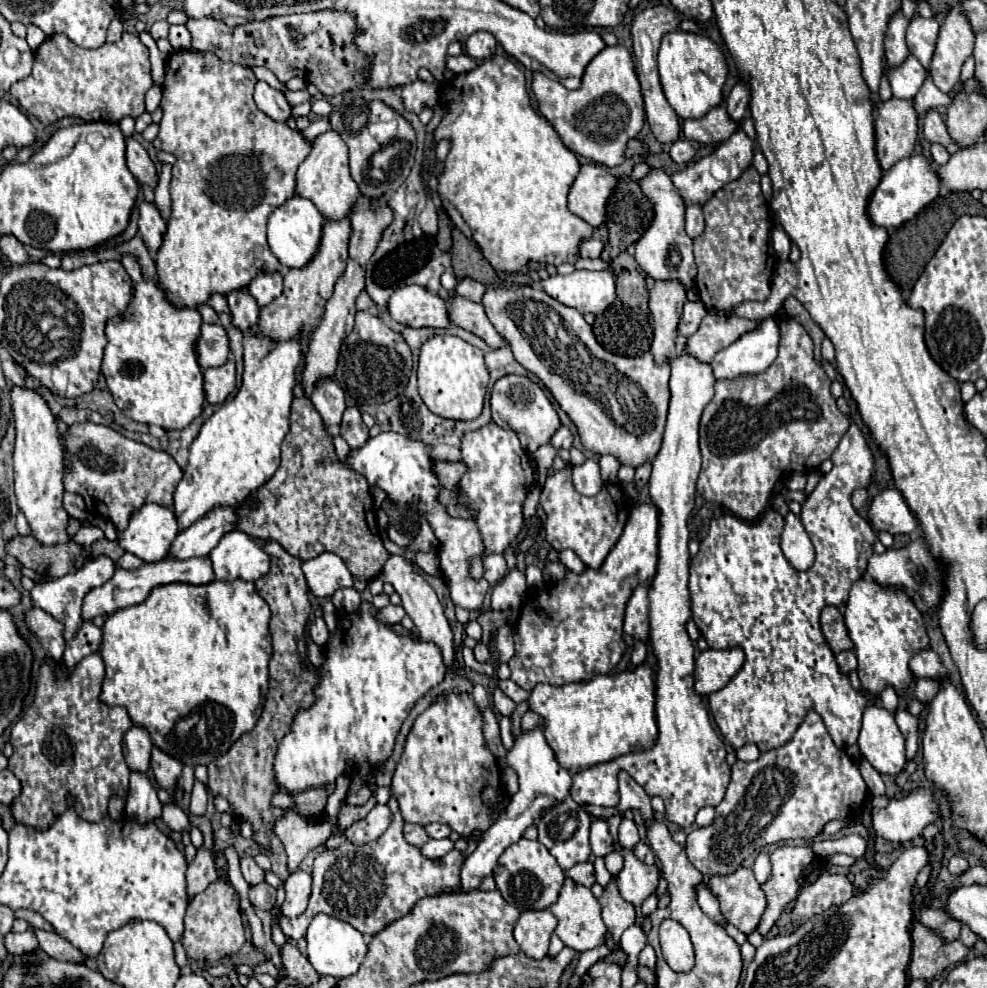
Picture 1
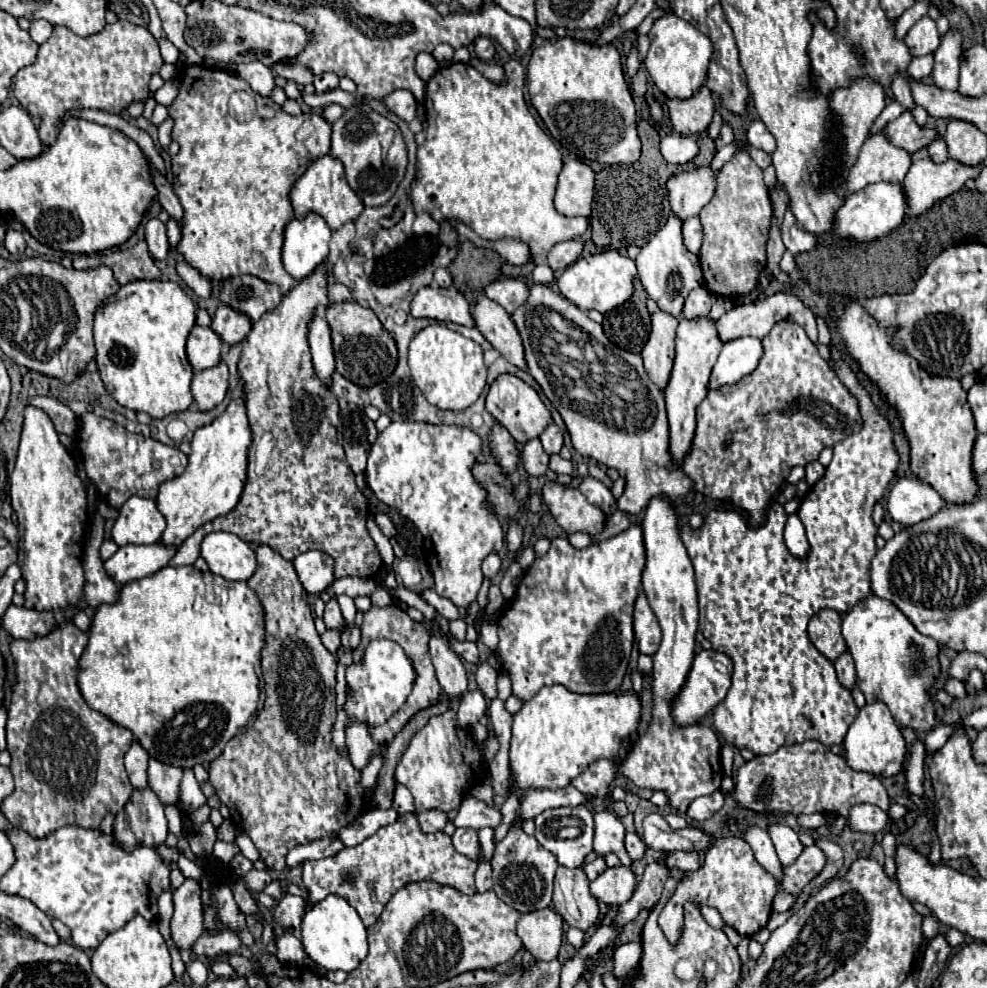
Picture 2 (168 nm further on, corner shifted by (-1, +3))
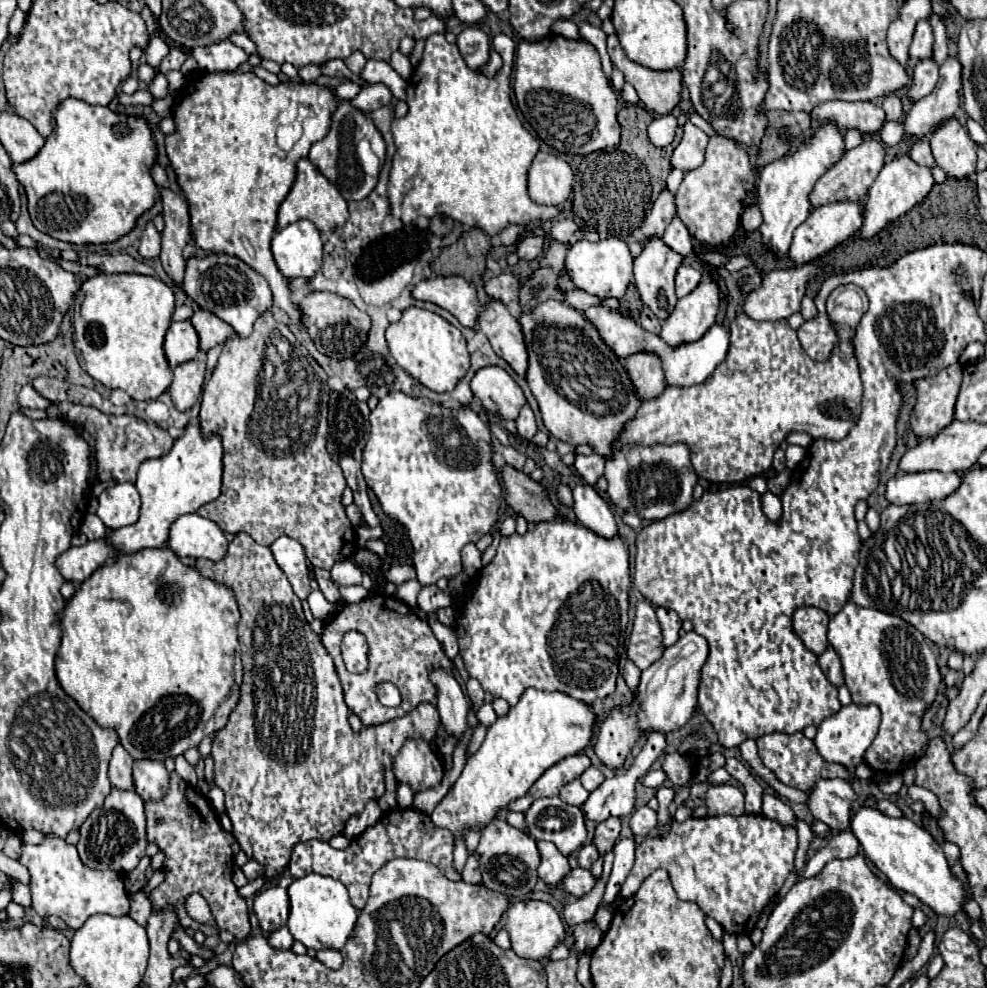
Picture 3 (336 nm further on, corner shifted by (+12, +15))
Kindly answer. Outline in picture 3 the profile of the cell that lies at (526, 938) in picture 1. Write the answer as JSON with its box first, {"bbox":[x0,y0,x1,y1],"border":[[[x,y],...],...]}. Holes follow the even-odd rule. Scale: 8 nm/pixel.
{"bbox":[506,901,566,959],"border":[[[516,901],[514,905],[510,905],[508,909],[508,919],[506,919],[506,931],[510,933],[510,941],[512,941],[512,949],[518,957],[524,959],[548,959],[552,949],[564,941],[566,931],[564,931],[564,923],[558,915],[558,911],[544,901]]]}

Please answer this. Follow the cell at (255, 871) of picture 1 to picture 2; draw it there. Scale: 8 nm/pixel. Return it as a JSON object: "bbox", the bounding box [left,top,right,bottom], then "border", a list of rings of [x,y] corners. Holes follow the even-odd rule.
{"bbox":[243,869,271,891],"border":[[[251,869],[251,871],[245,875],[243,881],[247,883],[247,887],[249,887],[251,891],[261,891],[265,885],[271,883],[271,875],[267,873],[267,869],[263,869],[263,871]]]}

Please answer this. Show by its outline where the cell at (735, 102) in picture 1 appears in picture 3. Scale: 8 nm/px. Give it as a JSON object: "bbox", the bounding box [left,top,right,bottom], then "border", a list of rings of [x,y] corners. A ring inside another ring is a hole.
{"bbox":[672,121,708,171],"border":[[[690,121],[684,125],[684,137],[672,153],[672,167],[682,171],[692,171],[704,163],[704,151],[708,145],[708,135],[694,127]]]}

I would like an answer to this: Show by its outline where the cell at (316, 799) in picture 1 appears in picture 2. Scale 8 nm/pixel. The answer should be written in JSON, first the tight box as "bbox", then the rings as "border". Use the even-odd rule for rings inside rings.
{"bbox":[209,545,369,869],"border":[[[259,545],[257,549],[257,571],[253,573],[253,577],[247,581],[247,585],[257,593],[257,597],[261,599],[261,605],[265,609],[265,631],[267,631],[267,639],[265,639],[265,647],[261,651],[261,665],[263,665],[263,681],[265,681],[265,707],[263,711],[259,713],[259,717],[253,721],[253,725],[245,731],[245,733],[239,733],[237,737],[233,737],[223,753],[211,761],[211,769],[209,769],[209,783],[217,789],[217,795],[219,799],[229,807],[231,811],[231,821],[243,829],[251,841],[255,843],[255,847],[259,849],[261,853],[261,859],[265,861],[267,867],[271,869],[283,869],[285,867],[285,857],[289,853],[289,849],[293,849],[295,845],[299,843],[311,843],[315,839],[321,839],[321,837],[331,837],[335,835],[343,825],[351,823],[357,815],[361,815],[367,805],[369,805],[369,791],[361,789],[359,787],[359,777],[361,773],[357,769],[353,769],[349,757],[341,757],[331,741],[331,727],[335,723],[335,713],[337,713],[337,707],[335,707],[335,657],[323,647],[317,631],[315,631],[315,625],[313,625],[313,615],[311,615],[311,605],[307,603],[307,591],[303,589],[299,577],[297,577],[297,571],[293,567],[291,561],[279,557],[279,553],[275,553],[269,545]]]}

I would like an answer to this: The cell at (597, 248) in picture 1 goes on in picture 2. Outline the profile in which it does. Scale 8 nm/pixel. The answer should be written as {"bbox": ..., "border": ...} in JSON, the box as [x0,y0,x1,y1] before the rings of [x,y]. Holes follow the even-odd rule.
{"bbox":[547,241,583,271],"border":[[[563,241],[549,251],[547,261],[553,271],[561,271],[567,269],[571,263],[575,263],[581,253],[583,253],[583,241]]]}

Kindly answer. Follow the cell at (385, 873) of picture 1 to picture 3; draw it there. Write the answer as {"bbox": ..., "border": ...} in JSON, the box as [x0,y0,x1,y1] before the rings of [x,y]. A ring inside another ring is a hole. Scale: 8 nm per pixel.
{"bbox":[288,809,460,911],"border":[[[396,809],[396,811],[384,813],[384,817],[376,825],[368,827],[358,839],[354,839],[348,849],[342,849],[342,851],[332,849],[324,841],[298,843],[292,851],[292,857],[288,863],[288,873],[292,875],[292,879],[300,879],[314,871],[314,873],[328,875],[328,877],[344,883],[344,887],[350,893],[352,905],[360,911],[368,901],[368,891],[370,891],[370,881],[372,881],[374,871],[380,869],[386,861],[390,861],[394,857],[412,857],[412,859],[430,861],[448,879],[458,881],[460,875],[454,871],[452,851],[454,851],[454,837],[448,829],[436,827],[426,813],[418,813],[416,809]]]}

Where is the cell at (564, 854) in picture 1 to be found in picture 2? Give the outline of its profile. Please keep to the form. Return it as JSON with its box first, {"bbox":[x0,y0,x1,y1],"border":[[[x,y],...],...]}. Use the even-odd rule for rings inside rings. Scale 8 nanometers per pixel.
{"bbox":[535,805,593,869],"border":[[[579,805],[575,809],[567,807],[567,809],[555,809],[553,811],[553,819],[563,819],[563,817],[581,819],[583,829],[581,829],[579,837],[575,837],[575,839],[549,837],[545,833],[545,827],[549,823],[549,811],[545,811],[539,817],[535,817],[535,825],[537,825],[535,837],[547,851],[551,851],[557,857],[559,865],[575,869],[575,867],[583,865],[587,853],[591,853],[591,849],[593,849],[593,813],[585,805]]]}

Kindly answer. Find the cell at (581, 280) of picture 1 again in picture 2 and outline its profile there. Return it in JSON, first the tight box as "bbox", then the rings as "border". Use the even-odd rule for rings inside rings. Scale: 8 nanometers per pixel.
{"bbox":[557,251,637,313],"border":[[[607,251],[607,253],[579,257],[573,265],[569,265],[563,271],[563,275],[557,279],[557,285],[561,295],[573,301],[579,309],[583,311],[597,309],[599,313],[607,313],[631,299],[635,277],[637,277],[637,269],[633,259],[623,257],[617,251]]]}

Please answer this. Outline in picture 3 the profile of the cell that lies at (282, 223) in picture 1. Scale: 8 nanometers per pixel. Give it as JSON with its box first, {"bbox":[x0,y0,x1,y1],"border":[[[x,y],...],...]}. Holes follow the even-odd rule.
{"bbox":[272,219,322,279],"border":[[[306,219],[296,221],[274,233],[272,253],[284,277],[312,279],[322,265],[320,233]]]}

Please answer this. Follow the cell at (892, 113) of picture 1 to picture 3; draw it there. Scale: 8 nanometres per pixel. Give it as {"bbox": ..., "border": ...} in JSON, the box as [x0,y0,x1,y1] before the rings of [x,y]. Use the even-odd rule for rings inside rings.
{"bbox":[810,139,884,207],"border":[[[876,139],[864,141],[862,145],[850,149],[848,153],[842,155],[842,159],[832,165],[820,179],[818,185],[814,185],[814,193],[810,193],[810,203],[812,207],[826,205],[826,203],[836,203],[836,201],[860,201],[874,179],[878,177],[880,169],[884,165],[884,145]]]}

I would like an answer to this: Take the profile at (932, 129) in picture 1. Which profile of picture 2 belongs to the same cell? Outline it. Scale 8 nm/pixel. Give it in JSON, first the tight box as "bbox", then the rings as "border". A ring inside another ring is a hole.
{"bbox":[885,111,941,153],"border":[[[905,111],[895,121],[887,123],[885,131],[887,131],[887,137],[893,145],[897,145],[909,153],[929,147],[933,141],[941,139],[939,131],[935,127],[919,127],[909,111]]]}

